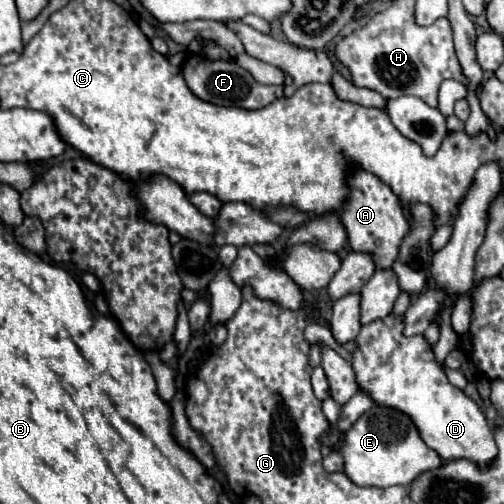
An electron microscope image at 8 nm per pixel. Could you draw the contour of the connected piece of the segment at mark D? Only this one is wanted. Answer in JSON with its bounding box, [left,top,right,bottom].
[350,314,498,466]

